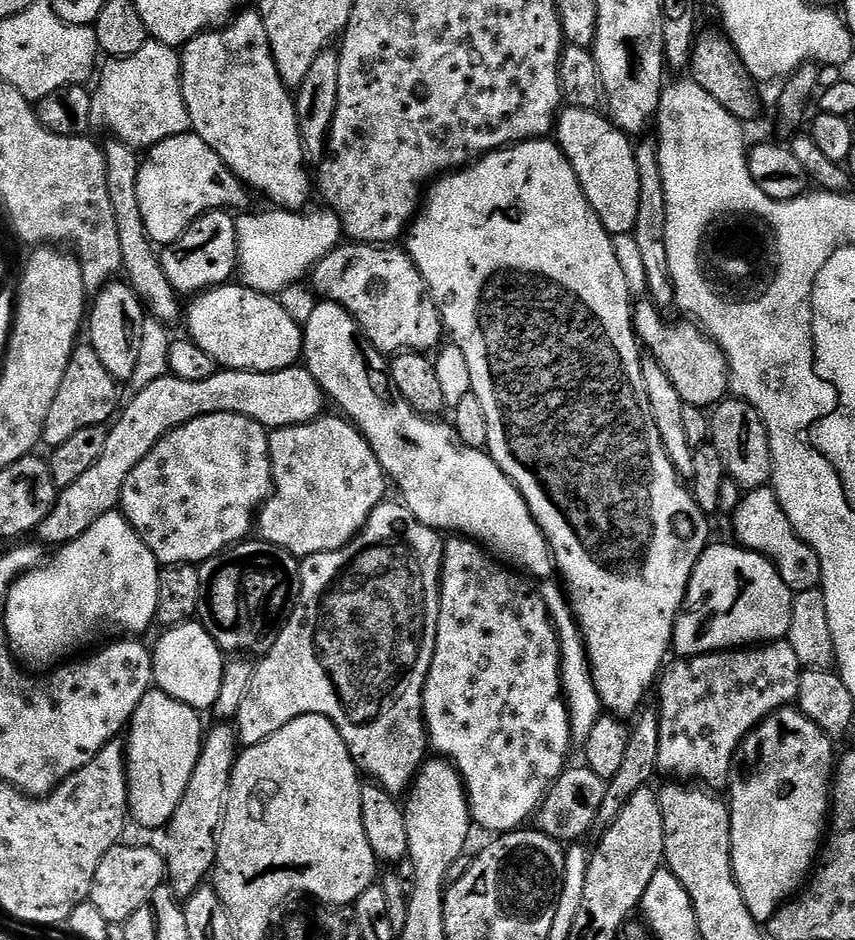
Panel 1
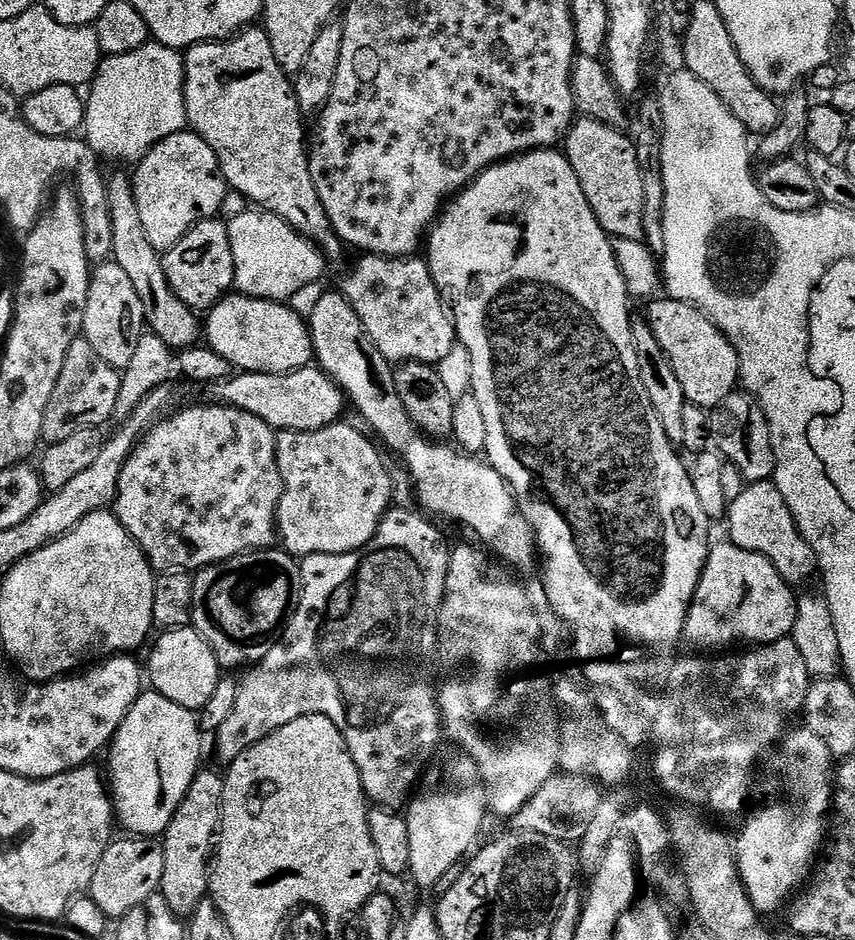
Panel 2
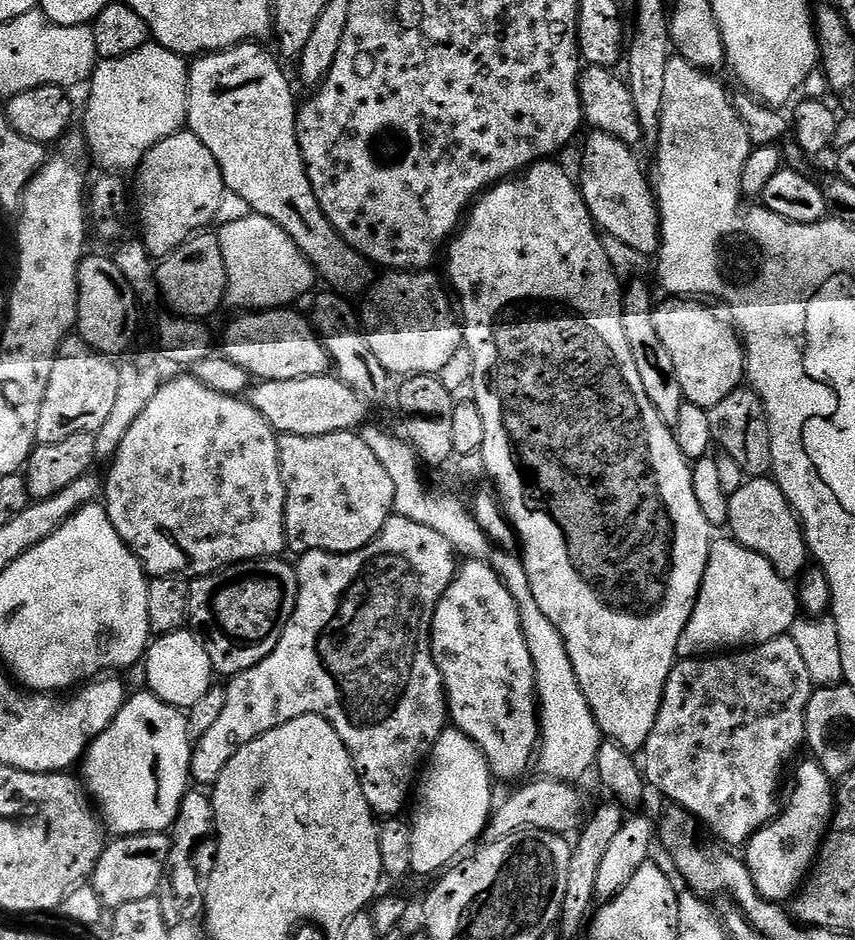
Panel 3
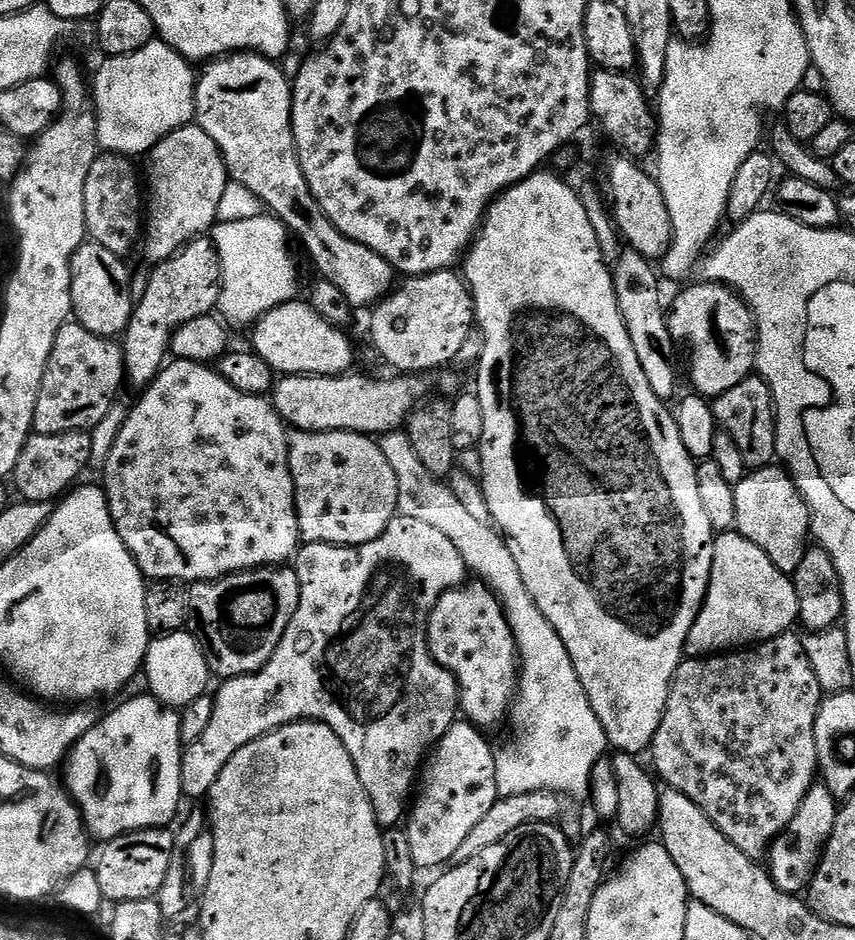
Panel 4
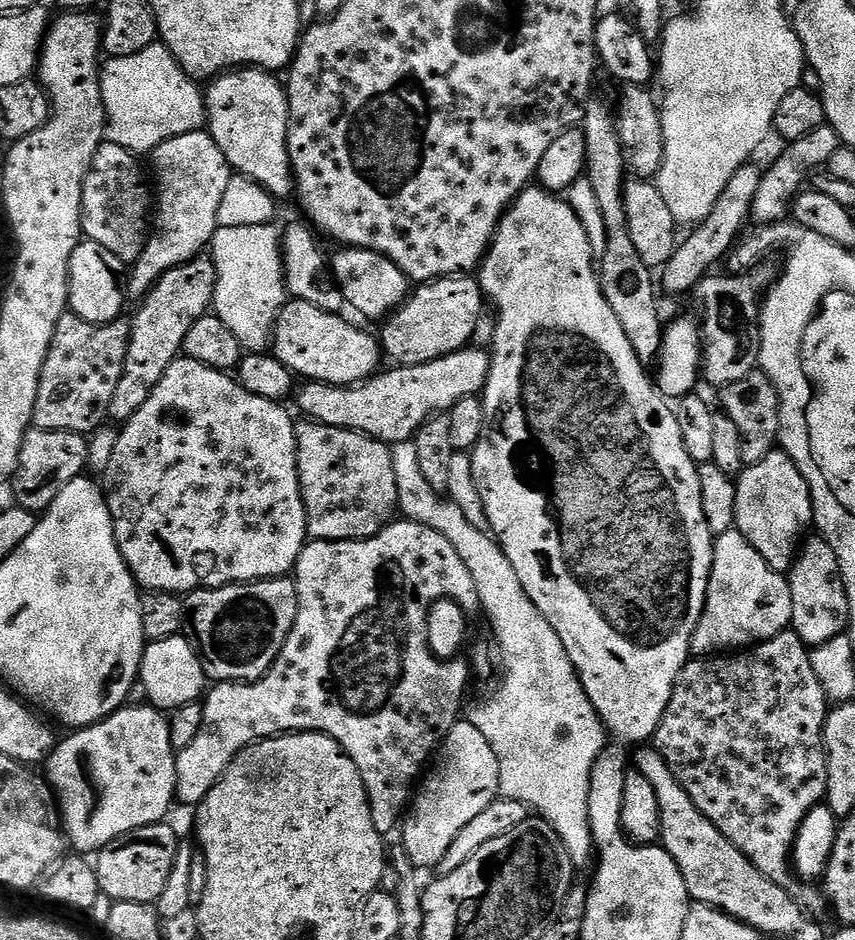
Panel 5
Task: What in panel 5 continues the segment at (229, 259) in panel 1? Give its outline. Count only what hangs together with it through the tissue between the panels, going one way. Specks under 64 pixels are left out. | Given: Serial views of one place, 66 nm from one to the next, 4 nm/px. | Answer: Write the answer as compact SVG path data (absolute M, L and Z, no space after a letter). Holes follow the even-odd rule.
M201 254L182 266L174 266L174 270L162 274L162 278L152 285L146 299L137 307L141 308L137 310L136 317L131 317L130 320L132 333L126 350L126 362L122 366L122 378L118 378L114 398L110 398L108 415L113 421L116 419L120 420L119 422L127 422L130 418L134 418L134 414L138 414L138 410L142 410L142 406L146 406L146 398L154 394L154 386L162 382L162 374L166 374L166 370L170 370L170 366L181 355L190 326L194 326L198 318L209 315L212 299L215 297L215 284L215 262L211 255Z

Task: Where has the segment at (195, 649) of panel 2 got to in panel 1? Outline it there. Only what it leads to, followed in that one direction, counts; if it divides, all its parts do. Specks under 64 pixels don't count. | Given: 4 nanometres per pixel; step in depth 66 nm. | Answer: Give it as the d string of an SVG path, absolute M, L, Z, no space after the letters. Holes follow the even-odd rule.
M199 622L179 624L177 628L167 629L163 635L164 637L157 642L156 648L154 644L151 649L152 678L155 687L161 692L170 694L170 698L174 698L191 708L197 710L212 709L214 702L218 698L218 690L222 690L222 674L226 663L225 653L217 649L214 638L210 638L208 631Z

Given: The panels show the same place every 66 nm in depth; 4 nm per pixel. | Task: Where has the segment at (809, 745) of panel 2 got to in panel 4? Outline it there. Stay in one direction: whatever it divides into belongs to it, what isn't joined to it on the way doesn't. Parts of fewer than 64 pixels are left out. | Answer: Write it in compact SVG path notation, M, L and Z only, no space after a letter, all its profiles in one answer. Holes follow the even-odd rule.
M823 782L813 784L812 789L806 794L802 806L798 806L798 814L794 814L794 822L786 826L786 830L770 846L770 851L766 857L766 867L775 882L783 892L800 894L807 889L812 882L812 875L816 873L816 867L820 865L820 858L824 855L824 847L828 844L830 834L834 830L836 813L838 811L838 801L830 794L830 790Z

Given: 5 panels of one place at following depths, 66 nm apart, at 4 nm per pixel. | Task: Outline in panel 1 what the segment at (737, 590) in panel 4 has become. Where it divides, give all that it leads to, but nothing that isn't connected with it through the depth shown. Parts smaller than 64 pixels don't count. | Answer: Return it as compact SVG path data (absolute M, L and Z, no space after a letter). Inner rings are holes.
M709 543L694 566L686 598L676 615L676 625L672 631L675 655L680 658L706 656L709 652L743 650L749 646L763 646L785 639L790 630L793 595L768 557L741 548L735 543Z

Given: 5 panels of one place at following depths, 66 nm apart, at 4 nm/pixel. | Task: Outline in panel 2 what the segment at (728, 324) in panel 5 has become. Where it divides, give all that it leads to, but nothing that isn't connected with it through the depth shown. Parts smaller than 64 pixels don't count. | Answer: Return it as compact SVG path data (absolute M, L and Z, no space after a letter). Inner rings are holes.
M652 298L647 301L646 322L658 338L658 346L670 360L678 382L682 384L687 403L711 410L717 408L722 398L737 391L740 384L740 363L734 346L718 330L718 326L700 308L681 300Z

